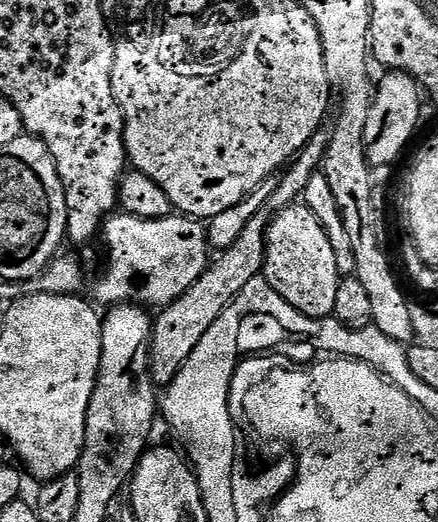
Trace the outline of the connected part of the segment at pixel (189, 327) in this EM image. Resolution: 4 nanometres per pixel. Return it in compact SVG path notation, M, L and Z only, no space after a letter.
M261 211L243 228L239 238L231 246L220 249L210 259L204 274L184 292L175 302L160 309L153 321L152 342L150 344L150 372L154 385L167 388L189 360L195 347L202 341L203 335L231 306L231 302L243 290L243 286L254 283L265 271L265 233L269 231L271 216L268 211Z

